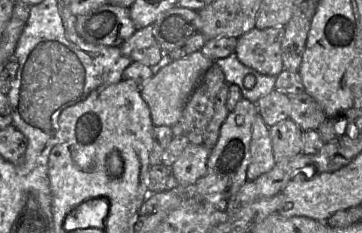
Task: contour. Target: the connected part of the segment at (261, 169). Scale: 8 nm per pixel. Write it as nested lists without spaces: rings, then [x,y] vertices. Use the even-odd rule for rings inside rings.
[[[260,113],[255,116],[251,135],[250,162],[246,172],[247,180],[258,178],[270,171],[276,164],[272,151],[269,127],[264,122]]]

